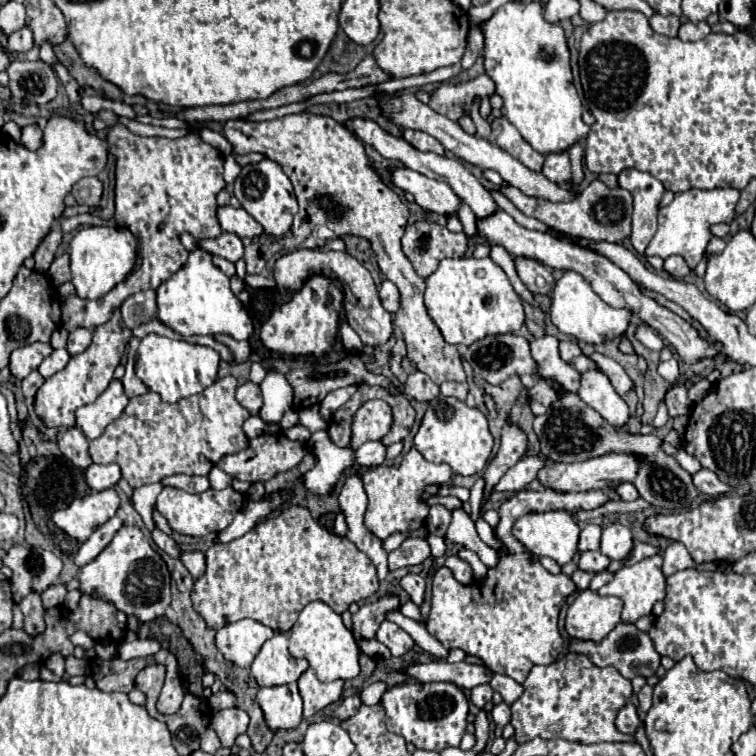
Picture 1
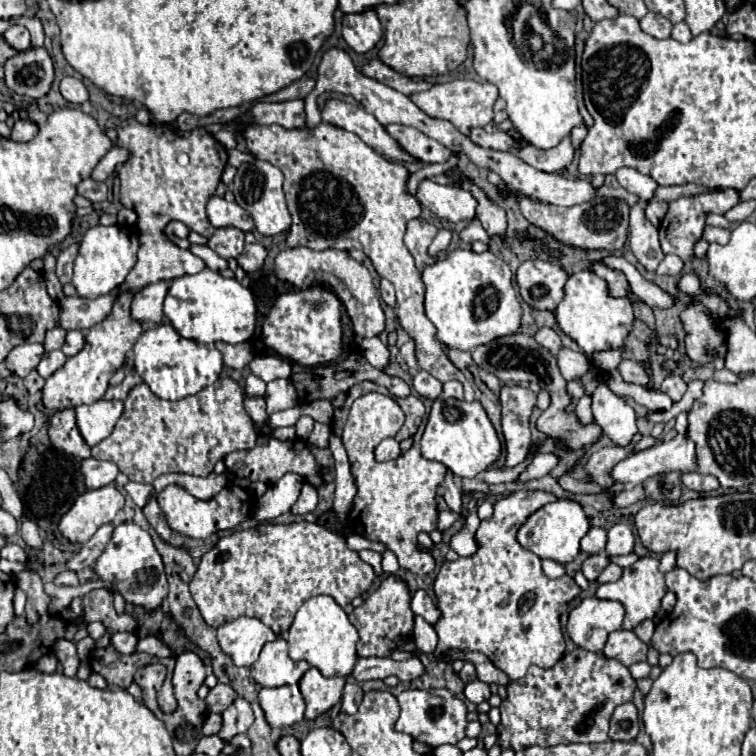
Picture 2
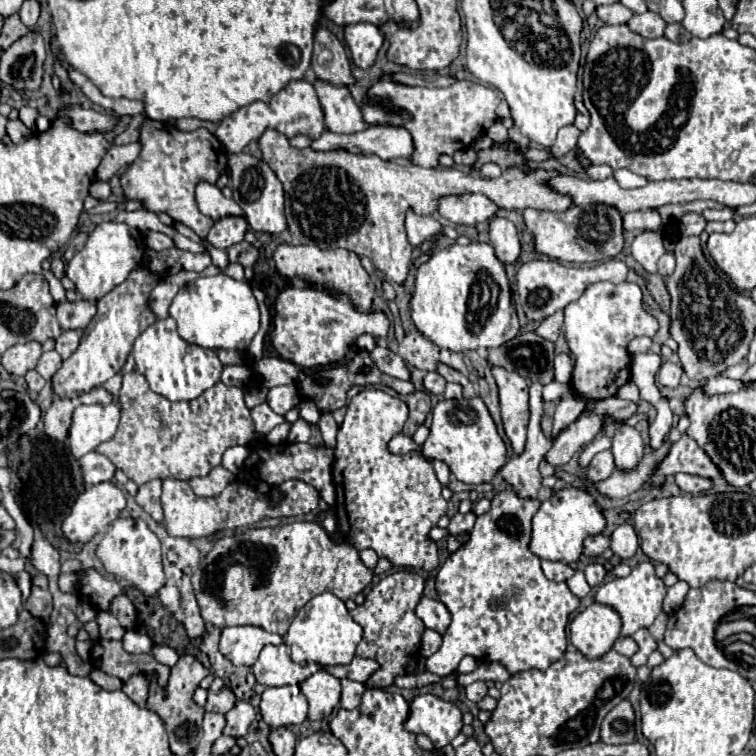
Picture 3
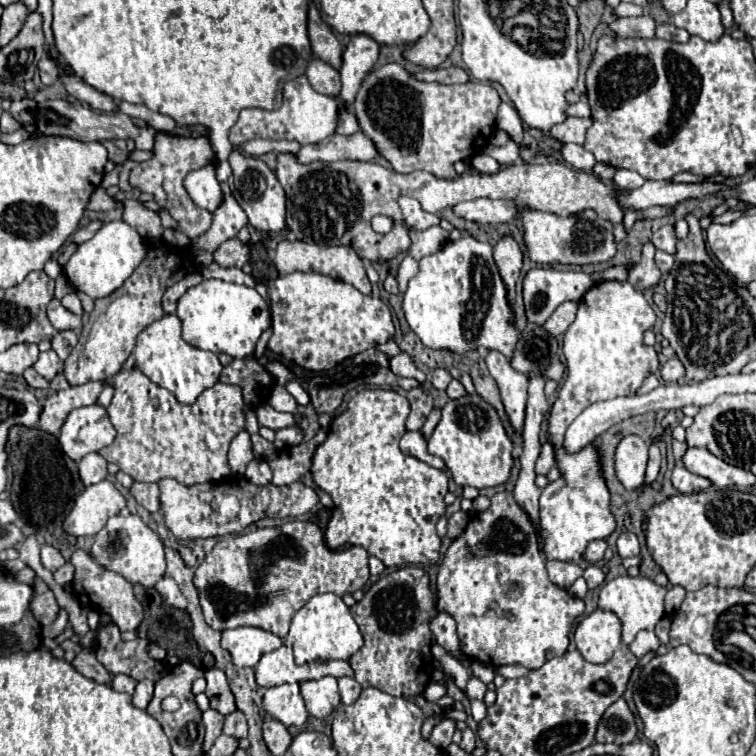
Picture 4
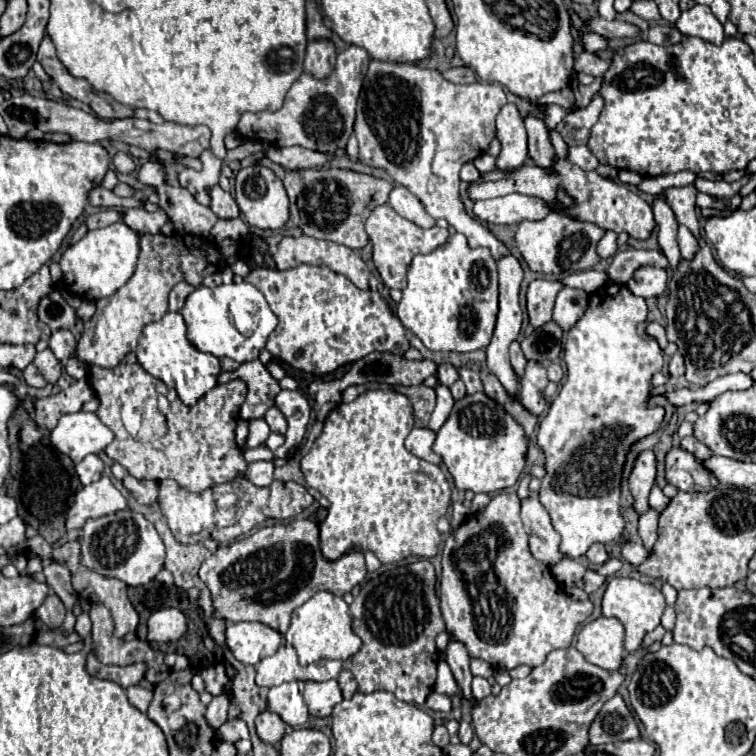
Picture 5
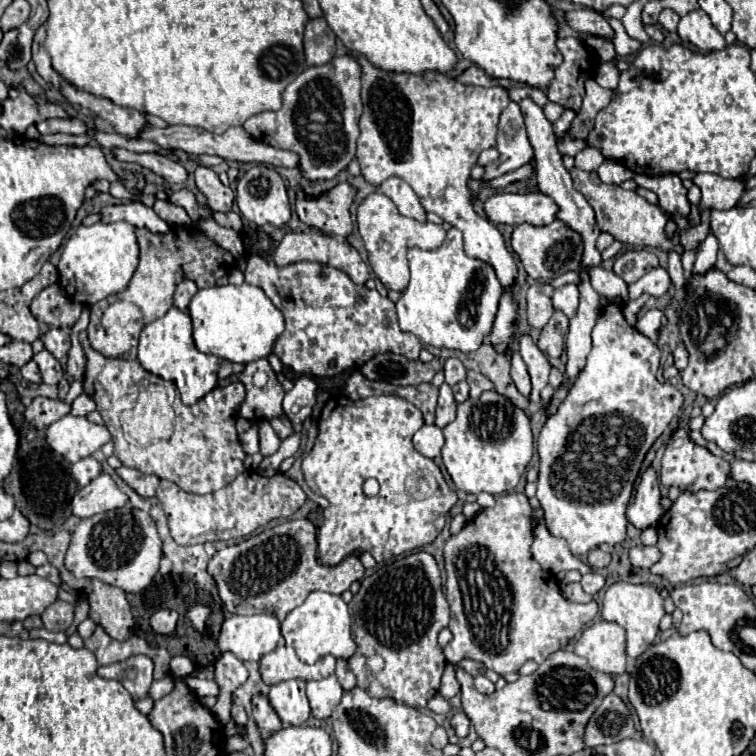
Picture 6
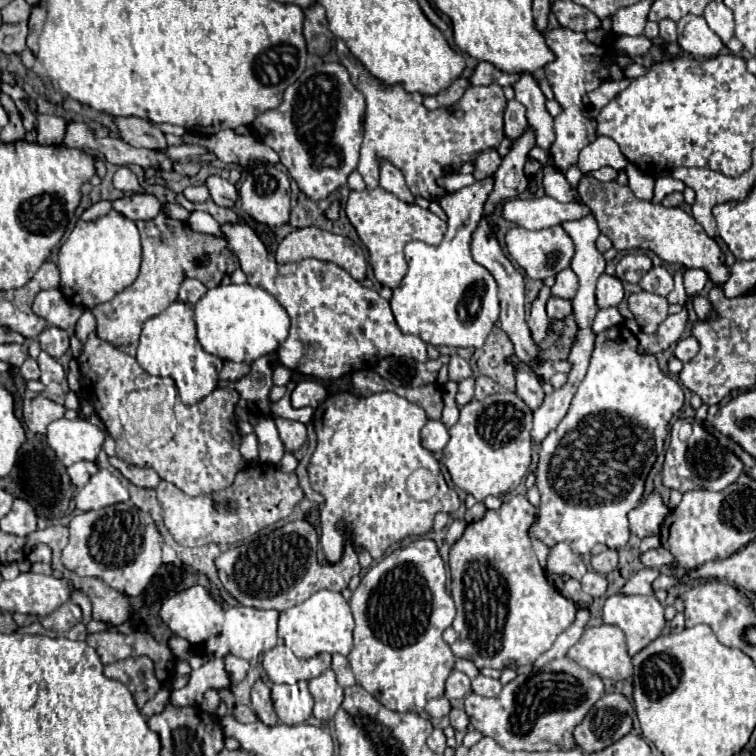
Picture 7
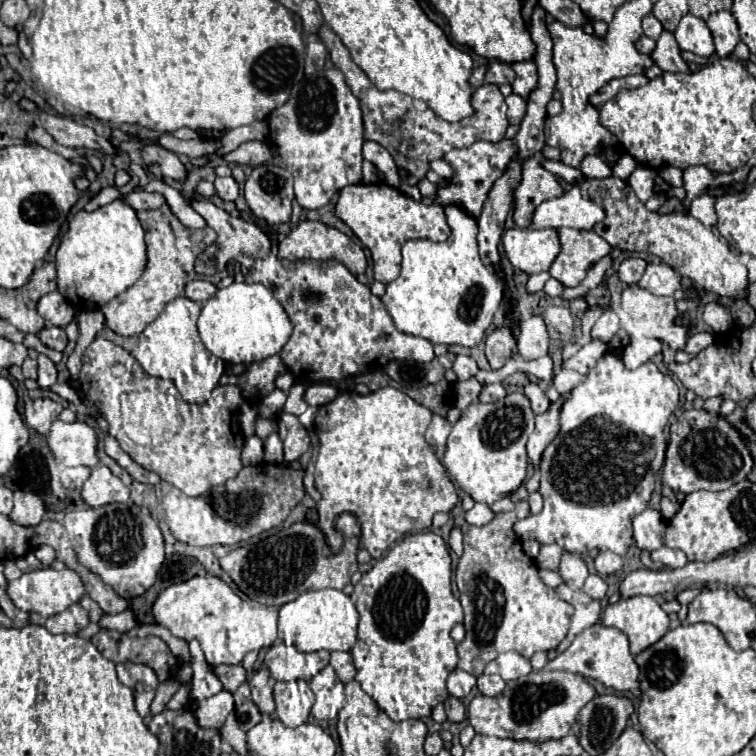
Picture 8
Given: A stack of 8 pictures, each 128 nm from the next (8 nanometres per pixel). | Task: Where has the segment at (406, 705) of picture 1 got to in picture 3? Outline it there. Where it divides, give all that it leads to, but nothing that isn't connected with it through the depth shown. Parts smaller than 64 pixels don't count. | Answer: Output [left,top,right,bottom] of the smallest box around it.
[404,694,462,750]

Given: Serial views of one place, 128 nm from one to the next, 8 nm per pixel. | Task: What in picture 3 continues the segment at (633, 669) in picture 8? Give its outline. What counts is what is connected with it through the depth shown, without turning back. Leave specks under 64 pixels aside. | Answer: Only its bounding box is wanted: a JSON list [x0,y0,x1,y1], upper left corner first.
[570,604,620,658]

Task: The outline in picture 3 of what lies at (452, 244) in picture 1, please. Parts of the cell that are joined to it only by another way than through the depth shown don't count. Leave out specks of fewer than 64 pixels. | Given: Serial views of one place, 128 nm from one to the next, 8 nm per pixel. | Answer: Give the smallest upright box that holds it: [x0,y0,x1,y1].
[406,212,442,248]

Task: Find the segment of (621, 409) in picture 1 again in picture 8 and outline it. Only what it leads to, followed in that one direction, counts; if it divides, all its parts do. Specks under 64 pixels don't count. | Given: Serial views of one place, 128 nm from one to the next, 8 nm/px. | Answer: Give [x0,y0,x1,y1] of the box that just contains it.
[632,508,666,550]

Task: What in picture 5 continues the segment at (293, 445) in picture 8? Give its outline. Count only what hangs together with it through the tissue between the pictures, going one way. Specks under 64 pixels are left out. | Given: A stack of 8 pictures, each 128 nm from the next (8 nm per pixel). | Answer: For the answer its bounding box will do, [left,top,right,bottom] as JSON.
[264,408,286,434]

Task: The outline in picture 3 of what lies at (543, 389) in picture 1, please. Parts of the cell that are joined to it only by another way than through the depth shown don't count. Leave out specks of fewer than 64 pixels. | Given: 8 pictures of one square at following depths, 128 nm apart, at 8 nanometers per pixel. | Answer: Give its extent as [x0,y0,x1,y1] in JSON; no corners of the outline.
[492,368,530,454]

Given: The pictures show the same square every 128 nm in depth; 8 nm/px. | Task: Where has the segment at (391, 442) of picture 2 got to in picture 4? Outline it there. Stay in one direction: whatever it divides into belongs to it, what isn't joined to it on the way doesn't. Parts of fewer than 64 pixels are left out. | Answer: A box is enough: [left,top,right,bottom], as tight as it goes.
[400,432,446,470]

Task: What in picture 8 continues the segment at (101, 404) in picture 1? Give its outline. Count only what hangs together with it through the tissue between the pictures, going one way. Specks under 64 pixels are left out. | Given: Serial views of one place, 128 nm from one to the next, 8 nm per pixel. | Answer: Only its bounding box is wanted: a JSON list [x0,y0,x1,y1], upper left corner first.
[48,420,98,466]

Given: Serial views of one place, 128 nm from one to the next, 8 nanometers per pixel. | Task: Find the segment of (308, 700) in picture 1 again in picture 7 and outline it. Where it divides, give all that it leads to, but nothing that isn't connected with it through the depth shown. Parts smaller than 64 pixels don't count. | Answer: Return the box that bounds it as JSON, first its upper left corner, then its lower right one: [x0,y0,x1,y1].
[308,670,344,720]

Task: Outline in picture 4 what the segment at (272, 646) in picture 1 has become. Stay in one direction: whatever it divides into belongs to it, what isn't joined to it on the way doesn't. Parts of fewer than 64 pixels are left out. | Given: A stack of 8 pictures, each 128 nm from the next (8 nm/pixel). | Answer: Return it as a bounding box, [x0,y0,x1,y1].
[254,644,354,688]

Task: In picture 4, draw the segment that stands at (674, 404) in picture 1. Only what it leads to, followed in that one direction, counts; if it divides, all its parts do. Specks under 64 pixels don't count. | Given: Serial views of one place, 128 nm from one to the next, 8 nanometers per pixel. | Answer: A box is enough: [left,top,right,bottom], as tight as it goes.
[660,358,684,382]

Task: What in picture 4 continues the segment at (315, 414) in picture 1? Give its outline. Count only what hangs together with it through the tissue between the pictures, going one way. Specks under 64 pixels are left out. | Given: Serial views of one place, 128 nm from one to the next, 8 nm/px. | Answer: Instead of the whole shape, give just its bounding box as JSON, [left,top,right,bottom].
[276,426,304,448]

